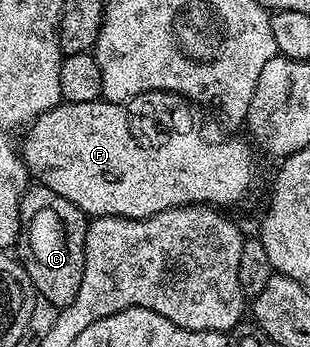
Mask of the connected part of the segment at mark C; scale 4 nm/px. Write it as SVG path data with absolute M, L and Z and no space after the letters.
M42 186L28 187L19 211L21 226L17 241L17 259L27 272L30 287L57 309L69 306L77 298L83 273L83 247L88 217L61 194Z

